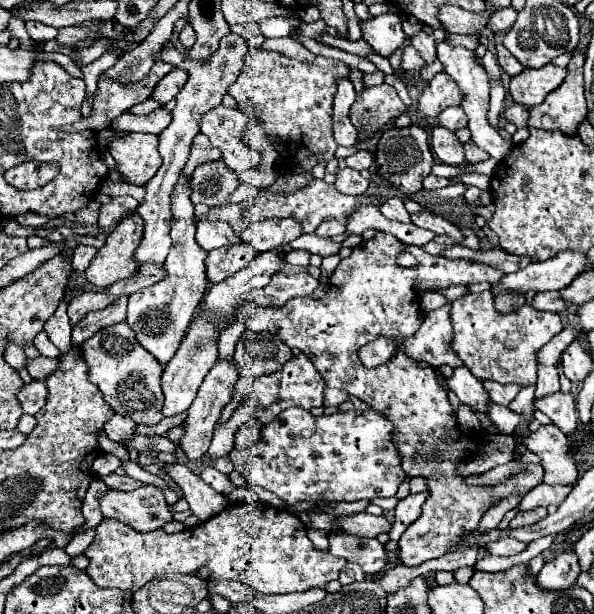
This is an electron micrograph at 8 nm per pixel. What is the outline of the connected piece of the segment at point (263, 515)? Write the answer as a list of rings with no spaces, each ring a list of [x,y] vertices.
[[[256,502],[256,504],[230,504],[230,506],[226,506],[220,514],[208,518],[206,522],[202,522],[202,524],[198,524],[198,526],[194,526],[194,528],[182,530],[182,532],[178,532],[178,534],[166,534],[164,530],[154,530],[154,532],[142,534],[142,532],[130,530],[128,526],[124,526],[124,524],[118,522],[118,520],[108,520],[108,518],[104,518],[104,520],[96,526],[96,536],[94,536],[92,544],[86,548],[84,554],[86,554],[88,560],[90,560],[90,566],[86,568],[86,572],[90,574],[90,578],[92,578],[98,586],[102,586],[102,588],[120,588],[120,590],[128,590],[128,592],[136,592],[136,590],[140,590],[144,584],[148,584],[150,580],[164,578],[164,576],[168,576],[168,574],[198,574],[198,570],[204,568],[204,566],[210,570],[210,578],[216,580],[216,582],[218,582],[218,580],[238,580],[238,582],[244,582],[244,584],[248,584],[250,588],[254,588],[256,592],[262,592],[262,594],[306,592],[306,590],[310,590],[310,588],[324,588],[330,580],[338,580],[340,570],[346,566],[346,560],[344,560],[344,558],[336,558],[336,556],[332,556],[330,552],[318,552],[318,550],[314,550],[314,546],[312,546],[312,542],[310,542],[310,538],[308,538],[308,534],[306,534],[306,524],[304,524],[298,516],[294,516],[294,514],[288,512],[288,510],[278,510],[278,508],[272,508],[272,506],[262,504],[262,502]]]

